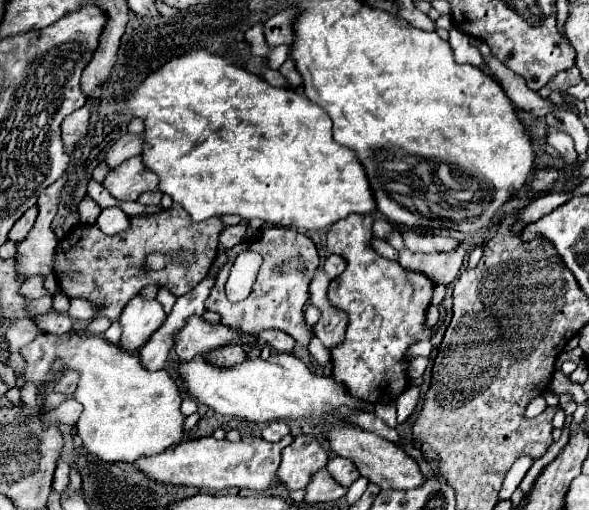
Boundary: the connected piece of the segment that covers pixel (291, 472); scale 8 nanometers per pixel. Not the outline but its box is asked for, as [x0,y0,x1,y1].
[279,435,329,489]

